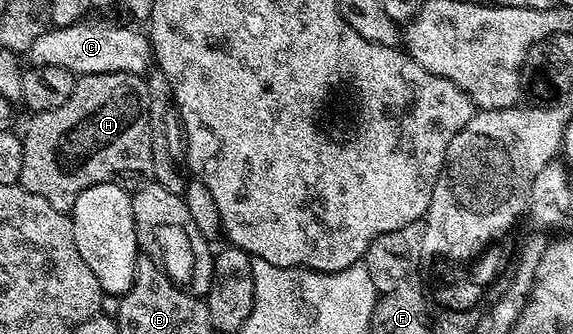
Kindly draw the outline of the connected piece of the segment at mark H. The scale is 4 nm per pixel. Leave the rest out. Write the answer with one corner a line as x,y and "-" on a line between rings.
108,72
82,76
71,90
71,98
55,110
36,113
23,131
23,174
21,187
39,194
55,206
55,210
72,213
75,198
93,184
136,185
153,175
151,158
151,126
149,125
149,85
144,79
126,72

